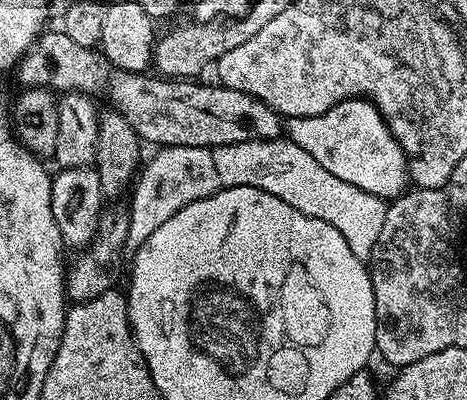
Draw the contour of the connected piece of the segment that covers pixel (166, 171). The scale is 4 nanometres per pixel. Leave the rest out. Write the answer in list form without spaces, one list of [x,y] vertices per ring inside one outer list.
[[[165,145],[156,148],[152,153],[155,154],[148,161],[146,158],[145,164],[140,168],[137,180],[133,185],[135,194],[131,197],[131,205],[129,204],[131,222],[129,223],[129,235],[127,236],[127,244],[131,247],[138,247],[145,239],[149,239],[149,235],[153,235],[153,231],[157,231],[157,227],[161,227],[161,223],[165,223],[165,219],[177,215],[177,211],[181,211],[181,207],[189,207],[189,203],[197,203],[201,199],[213,195],[220,188],[217,179],[217,167],[213,167],[211,149],[185,147],[184,145]]]

